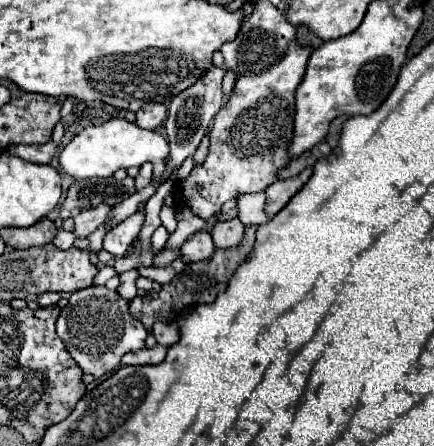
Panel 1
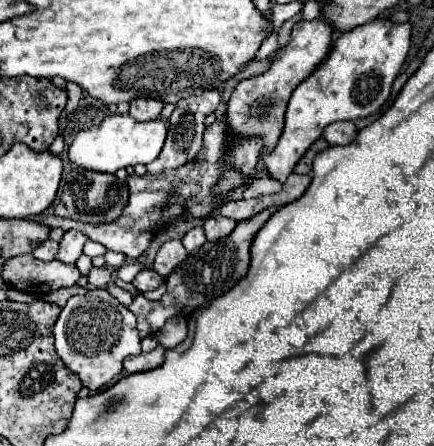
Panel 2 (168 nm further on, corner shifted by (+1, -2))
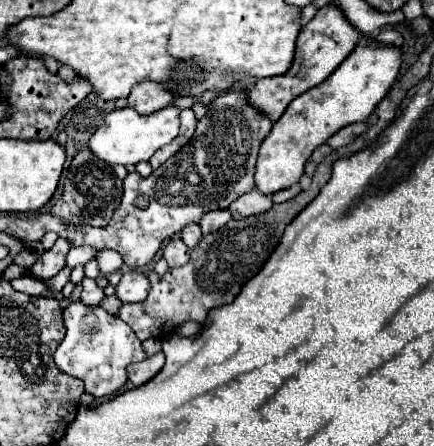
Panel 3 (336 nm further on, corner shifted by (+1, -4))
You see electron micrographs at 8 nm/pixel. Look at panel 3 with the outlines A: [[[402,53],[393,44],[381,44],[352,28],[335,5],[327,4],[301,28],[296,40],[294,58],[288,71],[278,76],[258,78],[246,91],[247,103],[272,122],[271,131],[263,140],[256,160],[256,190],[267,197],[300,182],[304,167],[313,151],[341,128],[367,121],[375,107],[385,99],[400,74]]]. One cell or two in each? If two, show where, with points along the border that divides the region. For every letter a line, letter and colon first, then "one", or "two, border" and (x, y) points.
A: two, border (365, 37), (325, 79), (297, 95), (272, 124)

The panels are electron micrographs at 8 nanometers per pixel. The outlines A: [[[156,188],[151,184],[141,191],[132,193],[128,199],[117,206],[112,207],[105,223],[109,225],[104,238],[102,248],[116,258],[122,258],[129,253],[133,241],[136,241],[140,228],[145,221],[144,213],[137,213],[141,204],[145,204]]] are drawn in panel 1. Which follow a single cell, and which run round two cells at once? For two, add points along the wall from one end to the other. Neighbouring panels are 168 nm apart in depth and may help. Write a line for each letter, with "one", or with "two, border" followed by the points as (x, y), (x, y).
A: two, border (136, 213), (132, 213), (109, 229)

